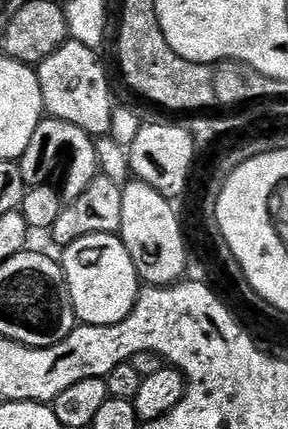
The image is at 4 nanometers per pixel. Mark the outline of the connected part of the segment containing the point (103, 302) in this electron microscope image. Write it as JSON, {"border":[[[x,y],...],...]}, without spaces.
{"border":[[[91,234],[87,238],[79,238],[75,242],[64,245],[65,257],[60,257],[61,269],[65,271],[65,281],[71,294],[73,309],[78,321],[95,326],[111,326],[123,322],[127,314],[133,312],[133,307],[139,295],[139,277],[135,270],[135,262],[131,262],[131,254],[127,254],[127,246],[117,234]]]}

